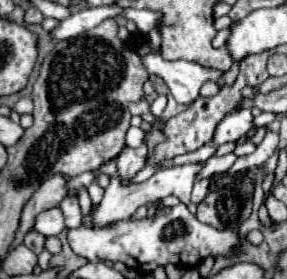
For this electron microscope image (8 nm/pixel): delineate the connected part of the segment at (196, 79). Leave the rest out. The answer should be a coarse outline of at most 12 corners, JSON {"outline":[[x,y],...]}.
{"outline":[[146,54],[150,76],[166,82],[182,105],[198,98],[200,86],[222,74],[188,60],[168,62]]}

